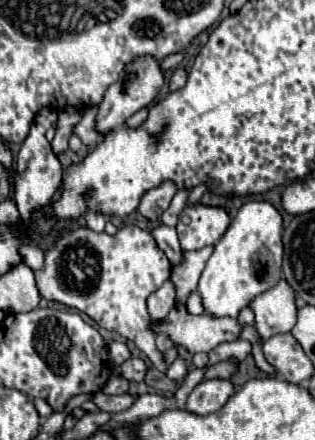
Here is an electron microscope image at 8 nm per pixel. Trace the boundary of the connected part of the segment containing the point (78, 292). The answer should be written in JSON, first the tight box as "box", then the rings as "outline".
{"box":[33,225,171,373],"outline":[[[71,225],[69,229],[59,231],[49,243],[43,269],[33,273],[43,299],[83,311],[97,325],[121,333],[151,359],[157,371],[167,373],[169,363],[157,349],[155,335],[149,331],[151,319],[147,315],[147,295],[169,279],[171,263],[157,247],[155,239],[151,239],[149,231],[125,225],[111,237],[85,225]]]}

